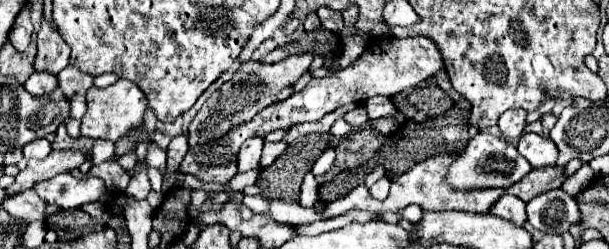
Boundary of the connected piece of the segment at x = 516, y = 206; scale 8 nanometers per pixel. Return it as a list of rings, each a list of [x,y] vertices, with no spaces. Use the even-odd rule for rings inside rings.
[[[502,195],[502,199],[498,199],[498,203],[494,203],[494,207],[490,207],[490,213],[496,213],[496,215],[506,217],[506,219],[512,219],[518,225],[524,225],[524,221],[526,221],[524,205],[526,203],[522,203],[518,197]]]

